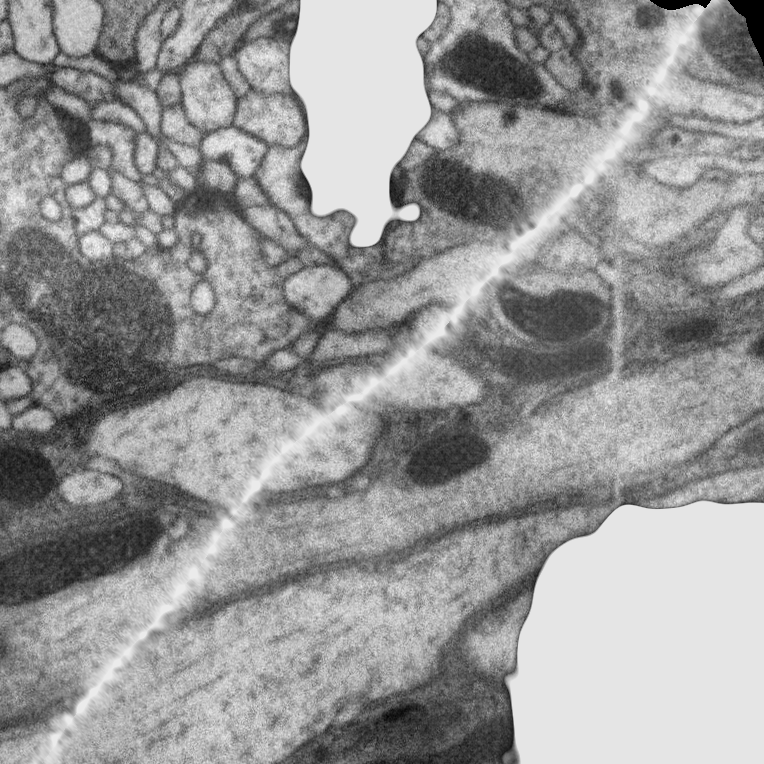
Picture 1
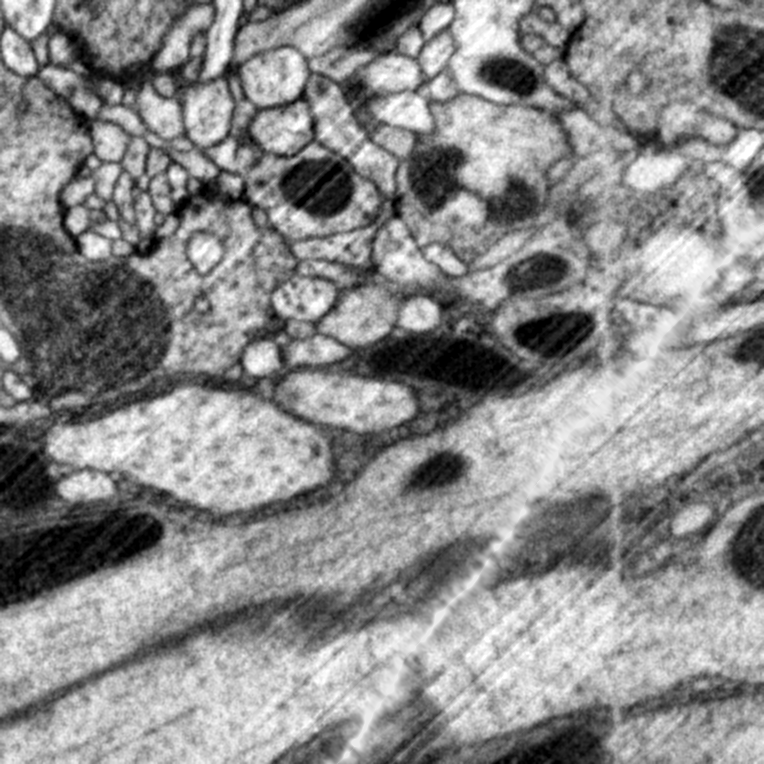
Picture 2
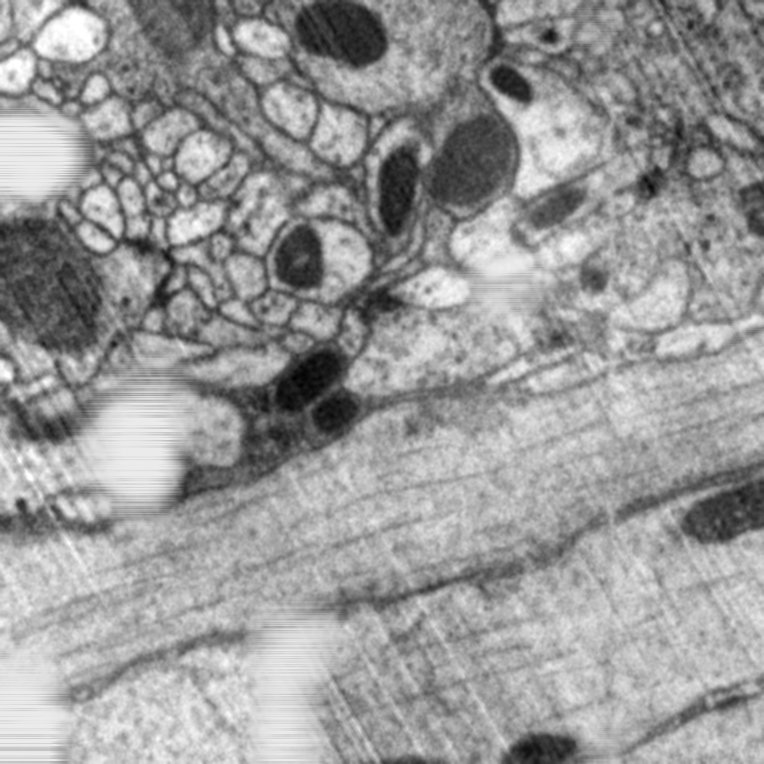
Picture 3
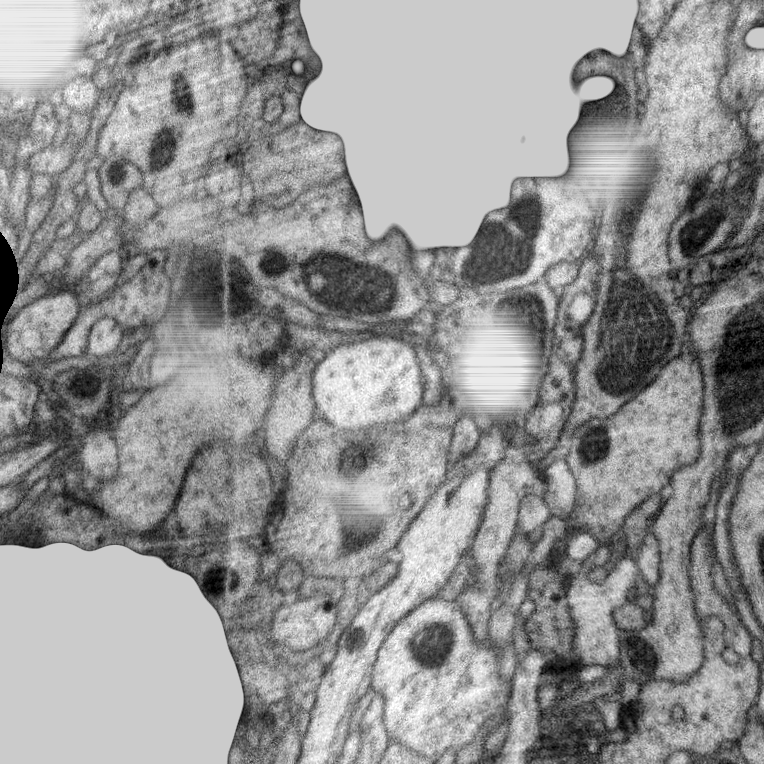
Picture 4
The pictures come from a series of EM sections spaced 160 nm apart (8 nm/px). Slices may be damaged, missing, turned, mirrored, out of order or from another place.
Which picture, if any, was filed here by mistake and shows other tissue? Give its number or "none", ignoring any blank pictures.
4

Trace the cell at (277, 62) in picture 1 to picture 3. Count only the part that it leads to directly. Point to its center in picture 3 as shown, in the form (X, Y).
(294, 112)

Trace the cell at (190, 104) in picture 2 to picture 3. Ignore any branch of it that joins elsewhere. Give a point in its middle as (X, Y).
(200, 153)

